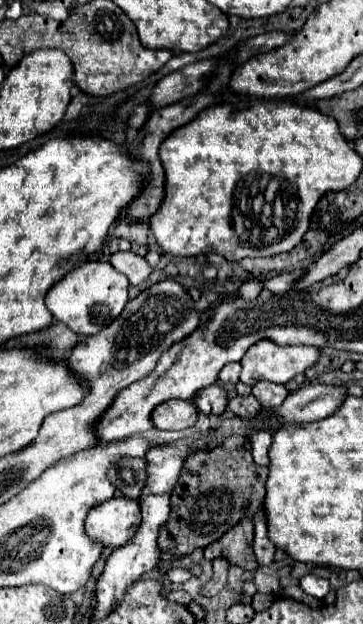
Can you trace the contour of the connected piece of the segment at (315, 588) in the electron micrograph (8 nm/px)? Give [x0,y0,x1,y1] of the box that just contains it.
[300,575,330,601]

